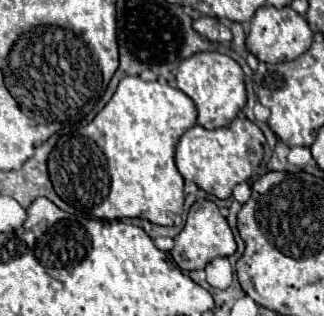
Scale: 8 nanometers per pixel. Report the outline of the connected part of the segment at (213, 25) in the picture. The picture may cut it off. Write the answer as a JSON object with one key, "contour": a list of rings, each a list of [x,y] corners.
{"contour":[[[201,16],[193,22],[193,28],[209,42],[231,42],[231,30],[229,26],[221,24],[217,18]]]}

